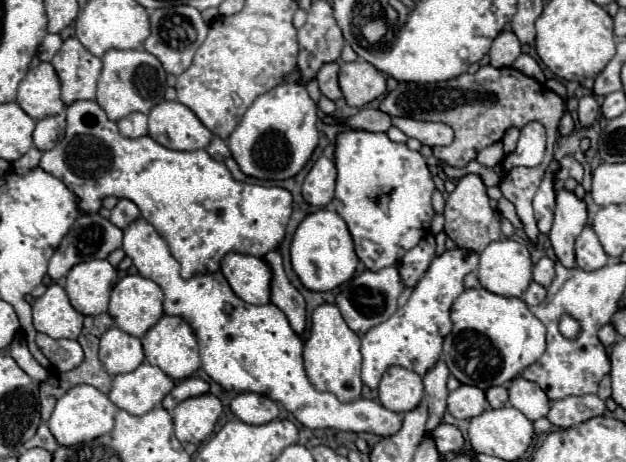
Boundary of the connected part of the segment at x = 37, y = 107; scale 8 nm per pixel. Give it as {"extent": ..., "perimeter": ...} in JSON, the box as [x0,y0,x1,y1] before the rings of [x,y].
{"extent":[16,63,66,121],"perimeter":[[[40,63],[36,69],[28,71],[18,85],[16,103],[36,121],[64,113],[66,107],[60,99],[60,81],[50,63]]]}

